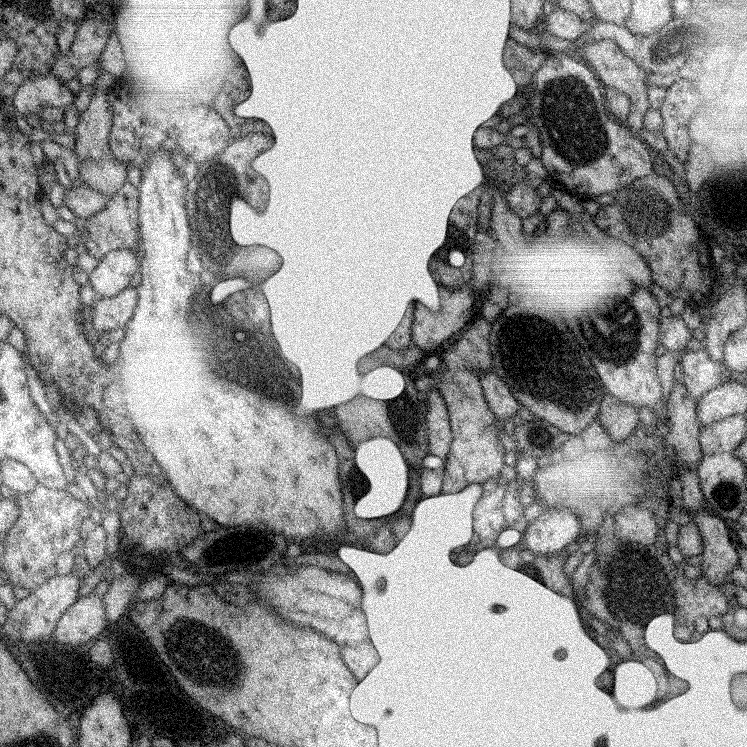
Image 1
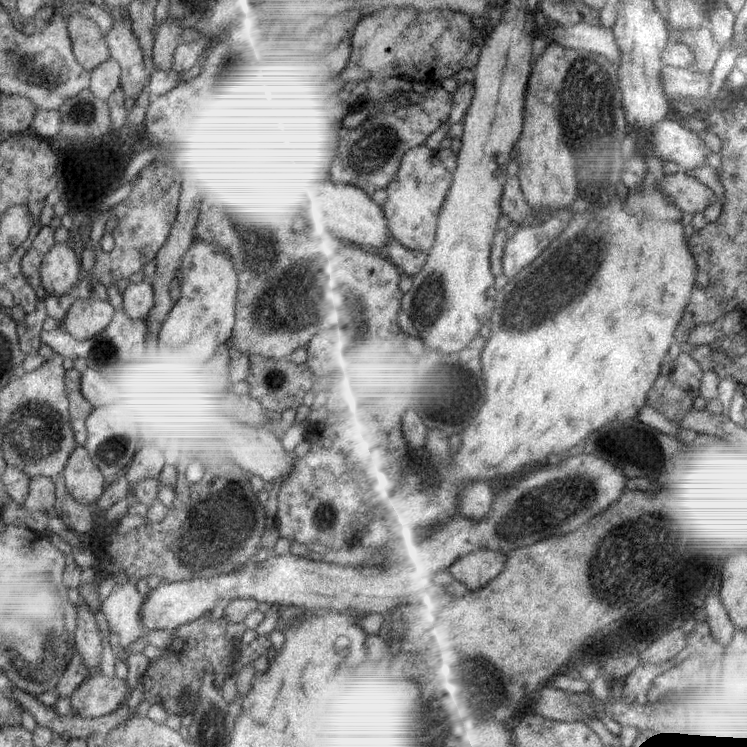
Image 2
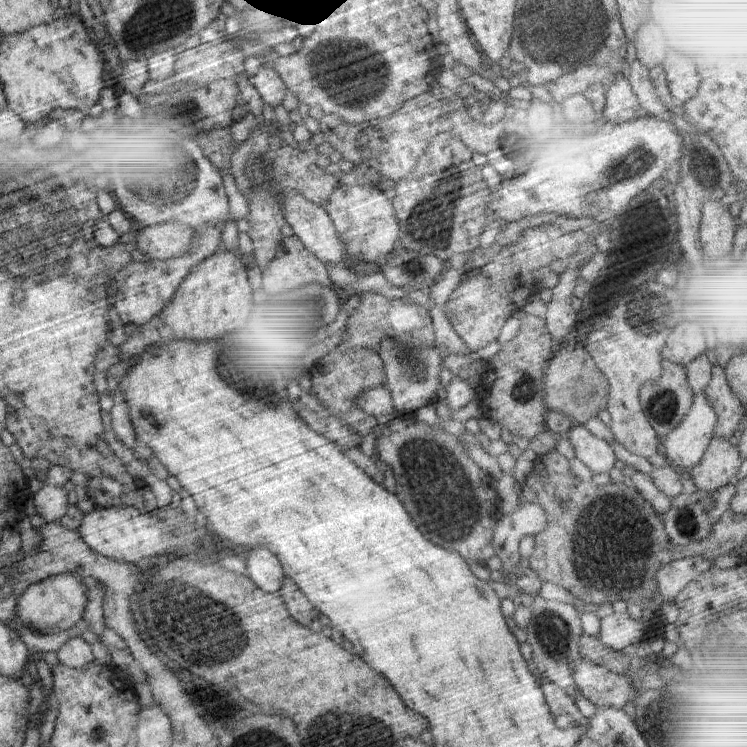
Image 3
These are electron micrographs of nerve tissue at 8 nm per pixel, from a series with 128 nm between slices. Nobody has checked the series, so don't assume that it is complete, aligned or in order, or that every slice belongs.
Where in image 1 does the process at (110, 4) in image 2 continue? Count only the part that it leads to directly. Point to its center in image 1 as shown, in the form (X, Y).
(651, 9)

